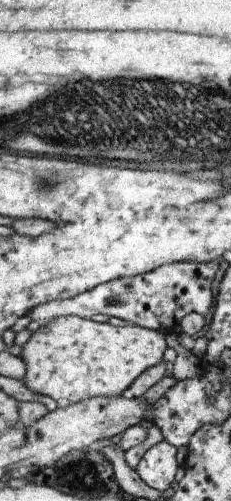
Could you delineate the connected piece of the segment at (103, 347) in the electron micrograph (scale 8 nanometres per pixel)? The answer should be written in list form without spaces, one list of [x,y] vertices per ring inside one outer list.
[[[65,316],[48,323],[46,327],[36,331],[32,339],[24,346],[22,357],[28,365],[29,371],[25,381],[30,390],[49,396],[54,400],[70,400],[71,404],[78,404],[94,397],[122,396],[134,386],[140,377],[151,368],[164,362],[168,345],[167,334],[143,326],[124,325],[114,327],[110,323],[96,323],[92,319],[79,316]]]

